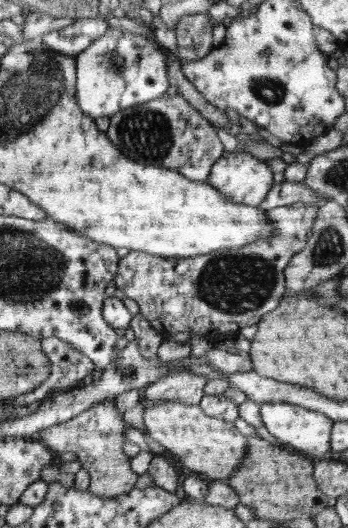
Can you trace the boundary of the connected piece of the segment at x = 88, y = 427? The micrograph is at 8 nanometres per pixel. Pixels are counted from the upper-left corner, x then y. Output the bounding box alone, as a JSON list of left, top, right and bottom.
[37,399,139,497]

